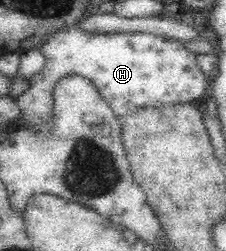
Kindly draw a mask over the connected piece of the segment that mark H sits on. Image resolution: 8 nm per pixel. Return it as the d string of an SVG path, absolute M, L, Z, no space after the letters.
M70 27L53 33L43 43L40 50L46 57L43 69L32 76L30 86L23 95L16 96L16 104L19 108L18 127L33 130L33 132L48 132L54 122L53 91L55 85L63 77L78 75L87 78L103 96L103 100L111 105L117 119L133 113L137 108L145 105L163 105L189 103L195 101L207 91L207 77L200 70L197 54L187 49L186 44L168 37L151 35L133 31L131 33L99 33L97 31L83 31L80 27Z

